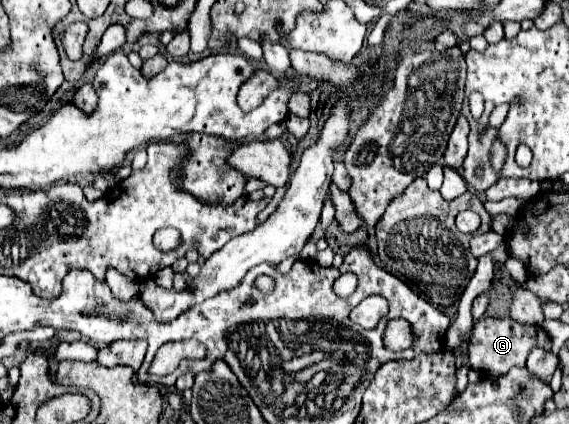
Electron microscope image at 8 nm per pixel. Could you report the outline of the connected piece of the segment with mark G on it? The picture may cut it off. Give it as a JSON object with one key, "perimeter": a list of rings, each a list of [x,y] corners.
{"perimeter":[[[483,317],[473,327],[473,335],[469,341],[469,363],[473,369],[487,369],[489,375],[497,377],[501,373],[507,373],[513,365],[525,365],[525,359],[533,347],[551,349],[551,339],[541,327],[523,325],[511,317]]]}

